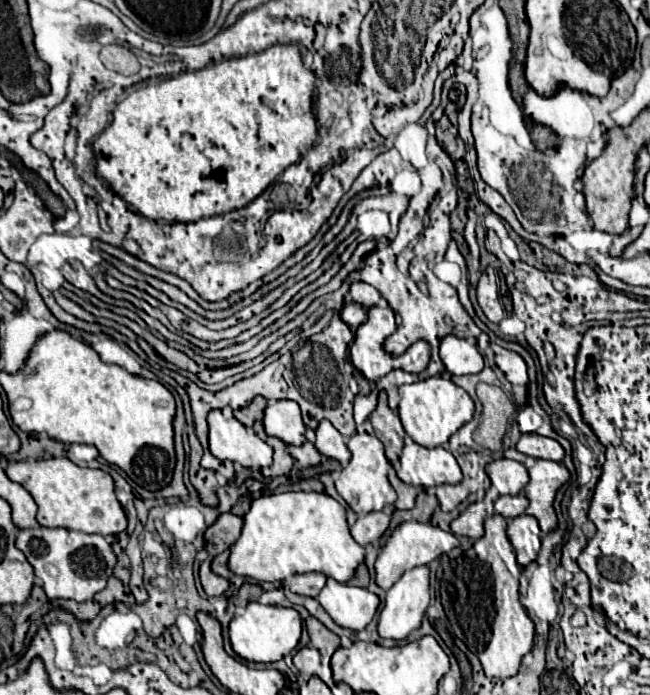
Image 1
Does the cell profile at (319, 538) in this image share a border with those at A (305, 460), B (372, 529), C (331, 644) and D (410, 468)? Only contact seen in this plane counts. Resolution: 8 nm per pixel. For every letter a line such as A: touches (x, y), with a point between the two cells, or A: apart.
A: apart
B: touches (353, 538)
C: apart
D: apart

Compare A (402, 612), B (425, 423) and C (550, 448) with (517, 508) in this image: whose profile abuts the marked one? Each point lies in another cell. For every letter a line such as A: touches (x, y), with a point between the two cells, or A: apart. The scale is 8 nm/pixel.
A: apart
B: apart
C: apart

